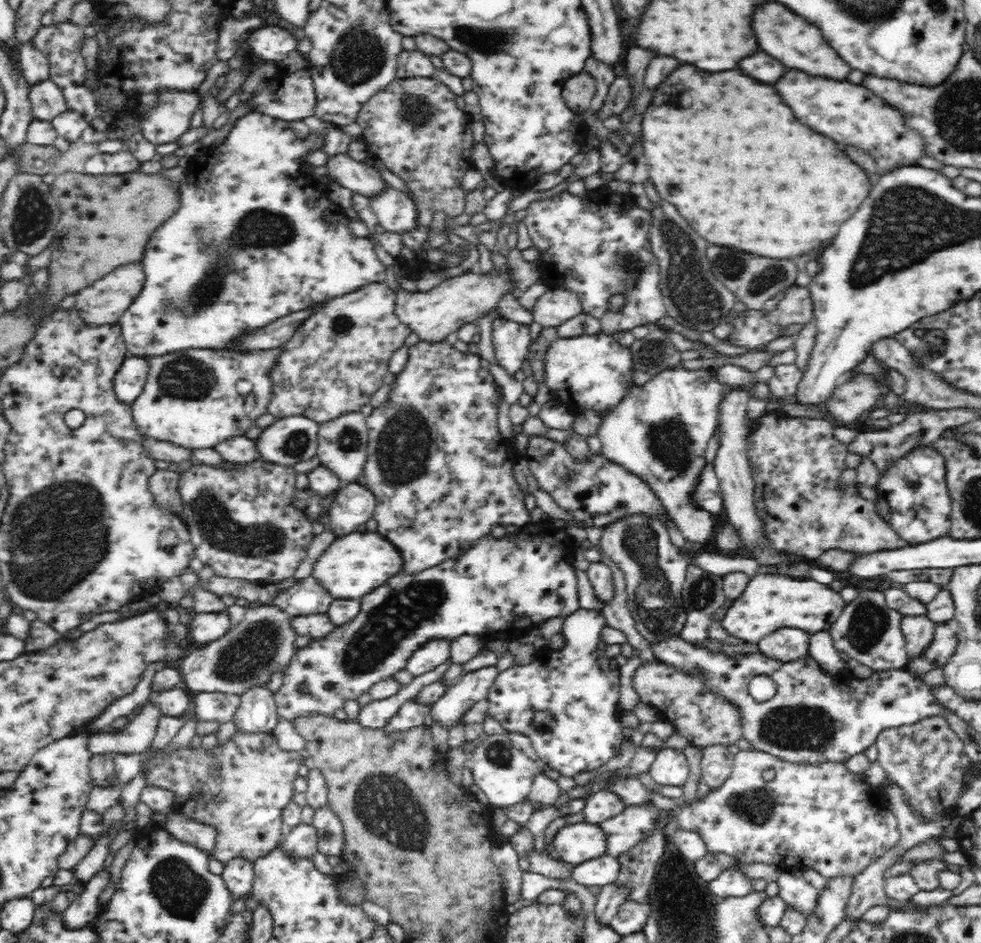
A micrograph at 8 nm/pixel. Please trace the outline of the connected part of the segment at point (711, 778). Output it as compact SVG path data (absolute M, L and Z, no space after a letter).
M711 744L703 747L701 776L710 787L717 787L730 774L735 754L723 744Z

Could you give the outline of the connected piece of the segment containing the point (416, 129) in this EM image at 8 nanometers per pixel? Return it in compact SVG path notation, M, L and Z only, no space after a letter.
M410 76L396 78L390 82L384 90L376 92L362 108L359 117L359 123L364 126L364 142L368 151L376 155L382 161L385 168L400 176L404 182L404 188L408 190L409 199L416 208L415 226L421 231L434 222L434 216L437 213L446 214L448 217L458 217L466 212L467 195L469 191L462 185L462 180L466 172L475 170L471 150L475 142L471 120L456 104L455 94L450 91L436 78Z

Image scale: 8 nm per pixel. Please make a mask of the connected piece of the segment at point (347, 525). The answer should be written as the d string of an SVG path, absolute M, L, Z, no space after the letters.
M356 481L345 483L329 502L329 526L335 535L352 532L372 516L376 505L376 495L366 485Z

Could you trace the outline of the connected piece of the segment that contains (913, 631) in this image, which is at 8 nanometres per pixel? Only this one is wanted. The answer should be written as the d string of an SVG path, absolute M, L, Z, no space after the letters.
M925 614L900 616L900 631L905 638L908 656L917 655L934 636L935 625Z

